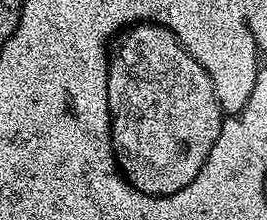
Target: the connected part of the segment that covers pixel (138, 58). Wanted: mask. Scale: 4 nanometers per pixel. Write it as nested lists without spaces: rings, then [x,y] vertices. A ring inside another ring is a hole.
[[[145,21],[130,26],[120,38],[116,40],[117,48],[114,46],[109,56],[105,94],[107,118],[113,133],[112,154],[117,155],[116,166],[124,182],[131,184],[136,191],[145,195],[173,195],[195,181],[219,137],[223,116],[217,90],[208,69],[199,65],[199,61],[191,57],[189,50],[177,40],[175,33],[161,24]]]

